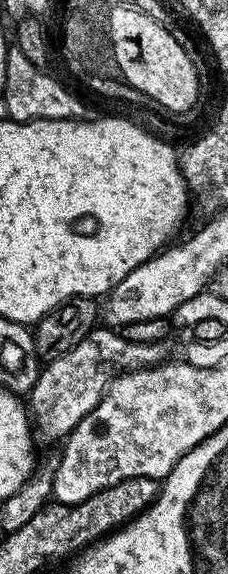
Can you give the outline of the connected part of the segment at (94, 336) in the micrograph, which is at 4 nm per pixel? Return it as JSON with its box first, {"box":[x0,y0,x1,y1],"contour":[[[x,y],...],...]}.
{"box":[28,326,167,440],"contour":[[[97,326],[70,352],[41,367],[38,380],[28,394],[29,415],[32,428],[50,440],[66,438],[78,423],[101,402],[109,383],[130,370],[159,365],[167,359],[164,342],[135,344],[126,340],[115,329]]]}

